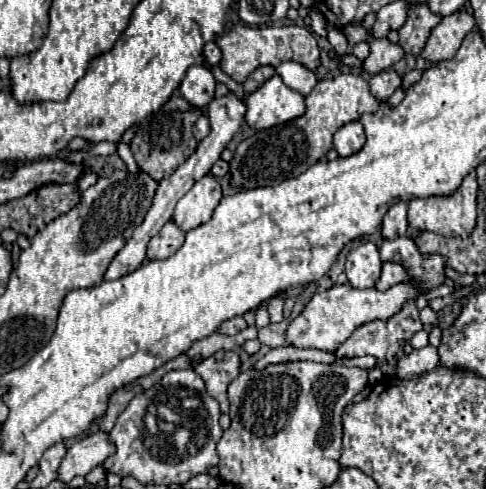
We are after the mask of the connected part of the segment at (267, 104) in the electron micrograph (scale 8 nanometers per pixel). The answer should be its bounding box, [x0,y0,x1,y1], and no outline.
[245,75,305,131]

